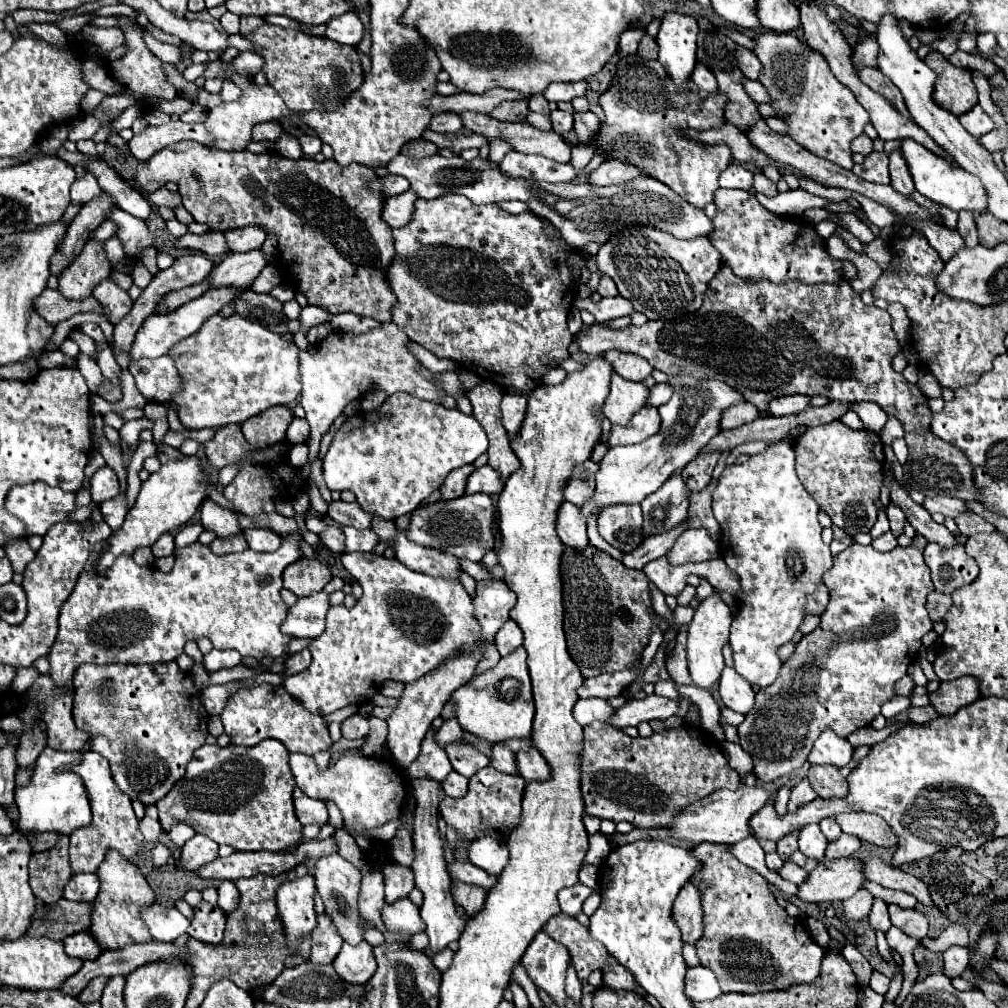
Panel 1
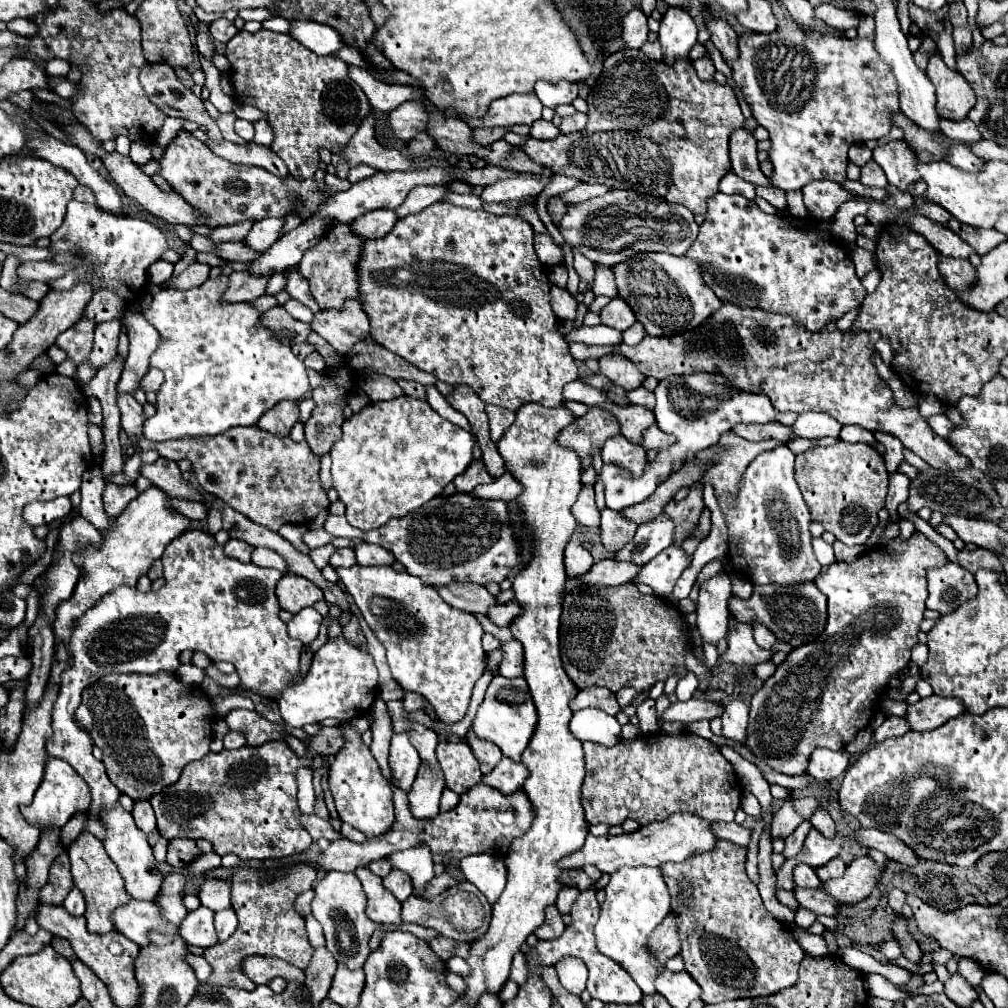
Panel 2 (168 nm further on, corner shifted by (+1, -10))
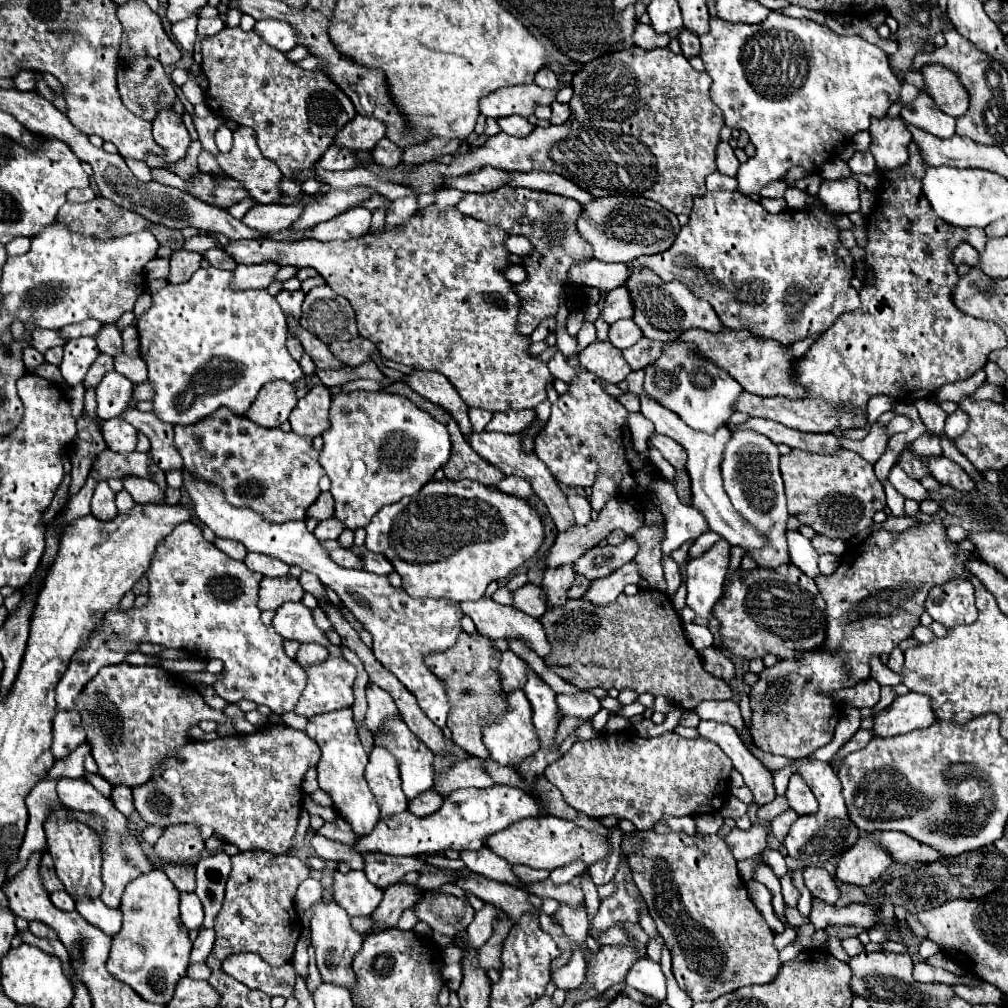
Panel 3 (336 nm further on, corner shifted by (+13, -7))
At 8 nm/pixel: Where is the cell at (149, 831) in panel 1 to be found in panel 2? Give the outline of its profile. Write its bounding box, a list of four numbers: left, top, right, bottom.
[131,801,155,833]

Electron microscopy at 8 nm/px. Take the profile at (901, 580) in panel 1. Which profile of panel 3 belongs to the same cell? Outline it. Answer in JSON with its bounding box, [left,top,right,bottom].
[751,520,975,758]

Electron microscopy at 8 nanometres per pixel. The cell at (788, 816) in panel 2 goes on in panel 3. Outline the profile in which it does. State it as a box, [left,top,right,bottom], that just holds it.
[725,824,769,860]

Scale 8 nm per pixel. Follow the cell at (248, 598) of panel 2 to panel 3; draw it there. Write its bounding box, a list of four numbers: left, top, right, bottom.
[51,522,305,760]

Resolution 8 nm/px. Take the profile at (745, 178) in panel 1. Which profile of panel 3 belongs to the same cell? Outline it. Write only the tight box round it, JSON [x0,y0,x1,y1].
[707,172,737,190]

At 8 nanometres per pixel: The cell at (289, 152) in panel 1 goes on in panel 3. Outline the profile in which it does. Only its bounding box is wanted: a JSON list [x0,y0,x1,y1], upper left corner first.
[201,28,357,180]

